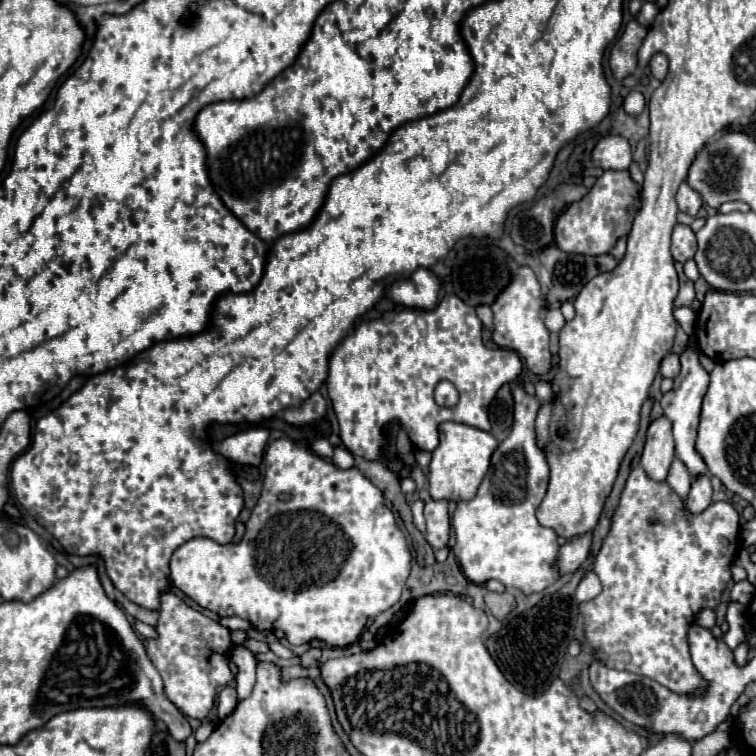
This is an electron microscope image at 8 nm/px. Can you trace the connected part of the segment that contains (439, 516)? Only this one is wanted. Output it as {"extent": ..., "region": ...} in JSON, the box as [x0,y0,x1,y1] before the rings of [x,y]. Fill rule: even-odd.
{"extent":[425,500,451,550],"region":[[[429,500],[425,504],[425,520],[427,520],[427,542],[437,550],[447,546],[451,524],[449,524],[449,504],[447,500]]]}

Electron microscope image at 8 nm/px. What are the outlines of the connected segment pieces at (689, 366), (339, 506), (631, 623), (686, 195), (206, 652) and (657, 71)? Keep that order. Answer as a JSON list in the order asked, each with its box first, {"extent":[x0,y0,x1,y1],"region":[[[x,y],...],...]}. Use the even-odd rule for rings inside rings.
[{"extent":[661,348,709,476],"region":[[[691,348],[683,350],[679,354],[681,358],[681,372],[675,378],[675,384],[671,388],[671,392],[663,394],[661,398],[661,408],[663,414],[673,422],[673,436],[675,436],[675,450],[677,456],[685,462],[687,470],[691,472],[691,476],[697,476],[701,472],[707,472],[707,466],[703,462],[703,458],[695,452],[695,438],[697,438],[697,424],[699,424],[699,412],[701,412],[701,400],[707,392],[709,386],[709,372],[701,366],[699,362],[699,354]]]},{"extent":[171,438,413,648],"region":[[[279,438],[279,440],[273,440],[265,452],[263,492],[251,512],[251,518],[245,524],[245,534],[243,534],[241,542],[239,544],[215,544],[209,538],[193,538],[193,540],[185,542],[183,546],[179,546],[175,550],[175,554],[171,558],[171,578],[173,578],[175,586],[181,592],[185,592],[193,602],[197,602],[201,608],[207,608],[219,616],[239,616],[243,620],[249,620],[255,626],[255,630],[259,630],[259,632],[265,632],[265,630],[273,632],[273,630],[281,628],[287,634],[287,640],[291,644],[307,644],[311,638],[319,638],[333,648],[345,648],[345,646],[357,642],[357,638],[369,618],[375,618],[381,612],[389,610],[401,598],[401,590],[411,572],[411,560],[413,560],[413,556],[407,546],[405,534],[397,526],[393,512],[385,506],[383,492],[369,478],[365,478],[357,468],[349,468],[349,470],[335,468],[333,464],[311,454],[305,444],[293,442],[289,438]]]},{"extent":[579,466,739,694],"region":[[[635,466],[627,478],[619,508],[613,516],[611,532],[605,538],[593,572],[599,576],[603,590],[597,598],[579,606],[585,618],[585,638],[603,664],[647,676],[675,694],[697,694],[707,690],[707,680],[695,672],[687,648],[687,630],[695,622],[695,614],[703,608],[715,608],[723,590],[731,582],[733,558],[739,552],[739,512],[731,502],[713,502],[705,512],[693,516],[679,494],[663,480],[651,480],[641,466]],[[621,654],[631,654],[631,662],[621,662]]]},{"extent":[677,182,703,218],"region":[[[683,182],[679,186],[679,192],[677,192],[677,206],[679,206],[679,210],[695,218],[697,212],[699,212],[699,208],[701,208],[701,204],[703,204],[701,196],[695,190],[691,190],[687,182]]]},{"extent":[147,592,235,720],"region":[[[169,592],[161,596],[157,632],[159,638],[147,642],[147,654],[163,676],[167,696],[185,716],[197,720],[207,718],[215,704],[217,686],[227,686],[235,678],[229,670],[227,658],[231,652],[229,630],[203,612],[187,606],[177,594]]]},{"extent":[649,54,667,82],"region":[[[655,54],[651,58],[651,62],[649,62],[649,68],[651,68],[651,74],[659,82],[663,82],[665,80],[665,74],[667,74],[667,58],[665,58],[665,54]]]}]

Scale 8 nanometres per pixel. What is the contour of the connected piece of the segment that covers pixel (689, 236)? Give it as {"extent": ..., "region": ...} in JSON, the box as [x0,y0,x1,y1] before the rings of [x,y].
{"extent":[671,224,697,262],"region":[[[677,224],[673,230],[673,244],[671,244],[671,254],[677,262],[685,262],[693,258],[697,252],[697,240],[695,234],[689,226]]]}

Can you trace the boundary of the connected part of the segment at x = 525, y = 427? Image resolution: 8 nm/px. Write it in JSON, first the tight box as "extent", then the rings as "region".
{"extent":[453,380,561,596],"region":[[[523,380],[511,384],[515,420],[509,434],[499,442],[491,456],[493,474],[483,478],[473,500],[457,504],[453,514],[453,528],[457,536],[453,554],[471,582],[485,584],[495,578],[507,588],[517,588],[529,596],[543,592],[561,576],[559,568],[555,568],[555,556],[559,556],[557,534],[543,528],[535,518],[549,480],[547,458],[543,456],[543,448],[535,444],[535,416],[541,400],[525,392],[523,384]]]}

